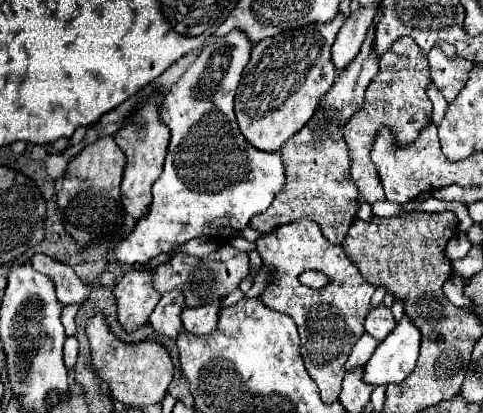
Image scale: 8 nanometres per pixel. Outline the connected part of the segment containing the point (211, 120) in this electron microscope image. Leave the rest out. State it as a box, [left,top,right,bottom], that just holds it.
[116,31,284,263]

